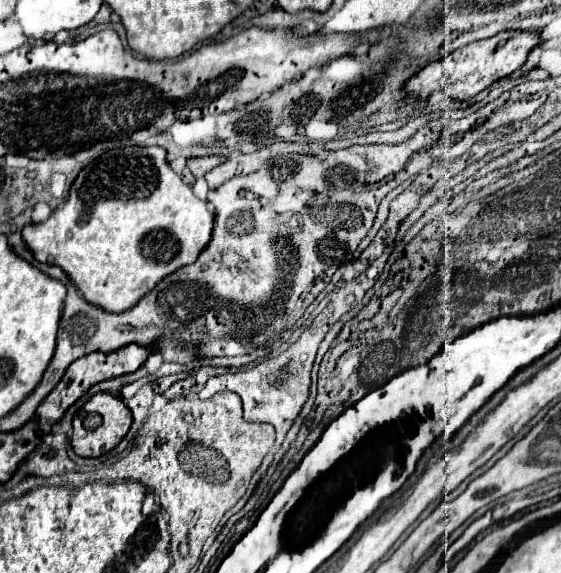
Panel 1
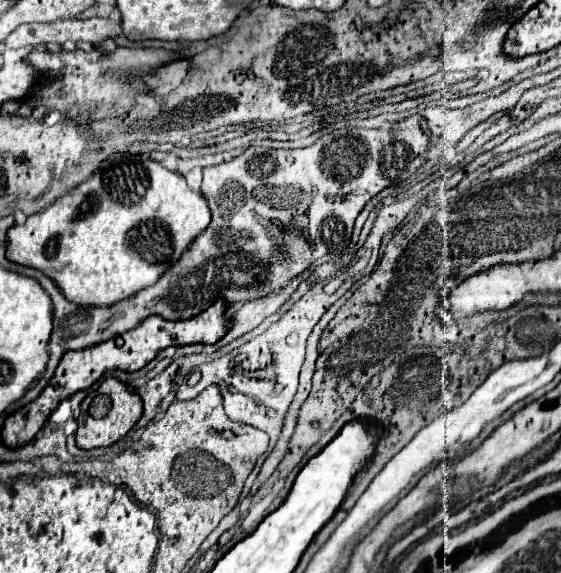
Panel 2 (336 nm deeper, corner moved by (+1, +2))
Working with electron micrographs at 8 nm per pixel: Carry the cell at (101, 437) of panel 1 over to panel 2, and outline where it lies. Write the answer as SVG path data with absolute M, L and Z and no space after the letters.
M107 378L101 382L101 386L91 392L83 404L81 414L77 418L77 446L79 448L99 448L99 446L111 446L117 440L121 440L141 418L143 402L137 392L133 392L127 384L119 382L117 378Z

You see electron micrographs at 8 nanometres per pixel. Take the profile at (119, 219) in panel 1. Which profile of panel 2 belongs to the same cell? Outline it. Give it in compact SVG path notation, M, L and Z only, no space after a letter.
M115 154L73 192L57 198L45 210L31 214L25 224L11 226L7 232L7 260L37 268L53 278L69 302L81 306L109 306L153 286L209 222L211 212L207 200L191 190L179 172L171 172L143 154Z

